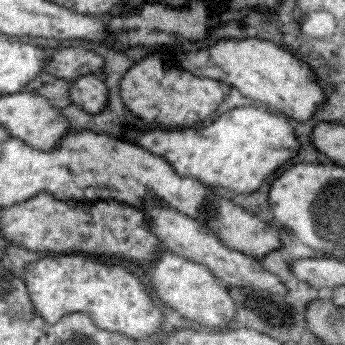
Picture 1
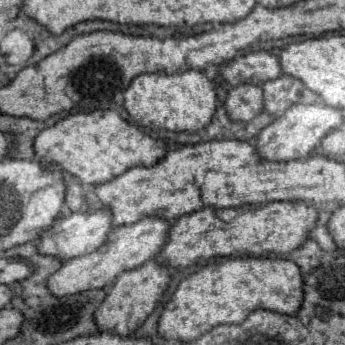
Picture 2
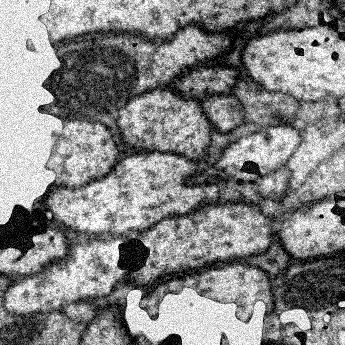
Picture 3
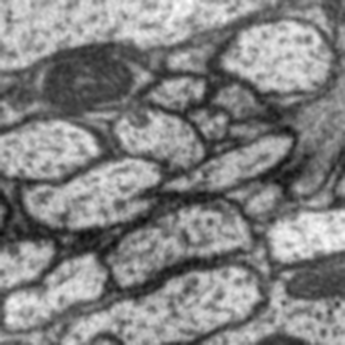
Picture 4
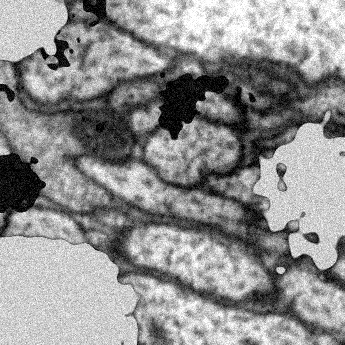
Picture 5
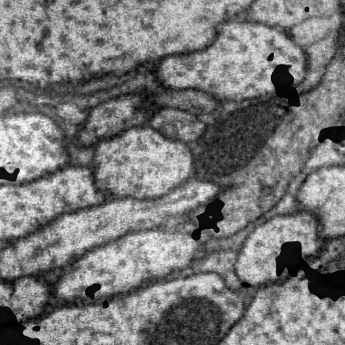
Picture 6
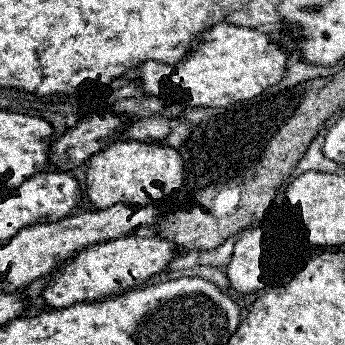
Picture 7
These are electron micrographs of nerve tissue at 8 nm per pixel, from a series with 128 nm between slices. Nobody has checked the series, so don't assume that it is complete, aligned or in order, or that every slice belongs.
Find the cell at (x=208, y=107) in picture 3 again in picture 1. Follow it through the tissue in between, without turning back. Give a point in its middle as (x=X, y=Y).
(x=87, y=92)

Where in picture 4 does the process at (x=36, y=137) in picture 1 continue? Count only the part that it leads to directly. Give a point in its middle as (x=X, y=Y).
(x=223, y=171)

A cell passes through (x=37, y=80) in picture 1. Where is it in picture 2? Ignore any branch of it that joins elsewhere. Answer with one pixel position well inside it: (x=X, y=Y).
(x=281, y=95)

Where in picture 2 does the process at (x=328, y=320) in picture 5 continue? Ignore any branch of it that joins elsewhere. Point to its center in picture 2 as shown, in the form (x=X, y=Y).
(x=130, y=246)

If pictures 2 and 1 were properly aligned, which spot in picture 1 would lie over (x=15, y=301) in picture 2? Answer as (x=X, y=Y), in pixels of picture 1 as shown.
(x=333, y=304)

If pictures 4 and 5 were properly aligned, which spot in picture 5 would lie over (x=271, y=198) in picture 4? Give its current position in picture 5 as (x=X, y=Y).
(x=71, y=198)

